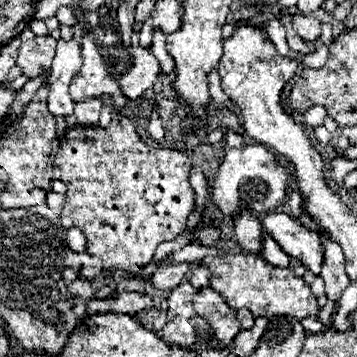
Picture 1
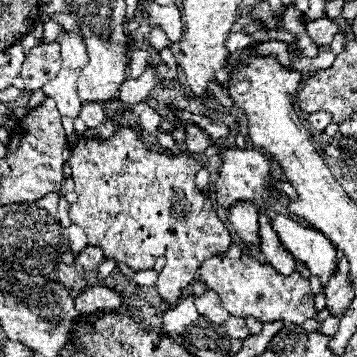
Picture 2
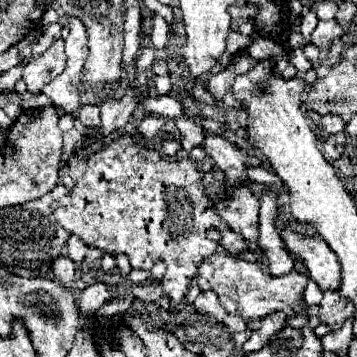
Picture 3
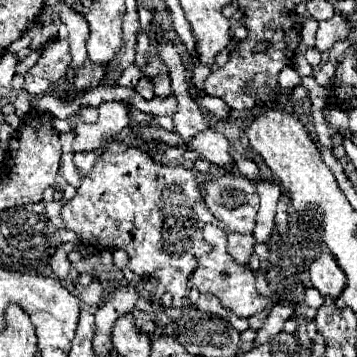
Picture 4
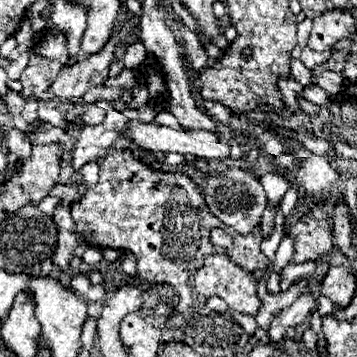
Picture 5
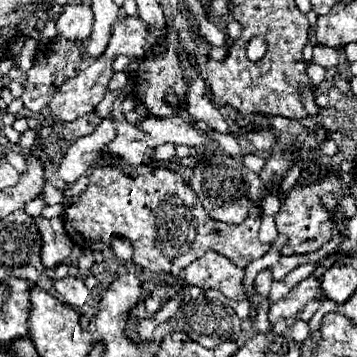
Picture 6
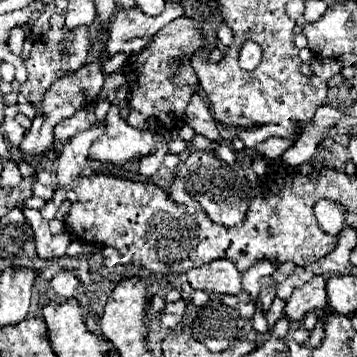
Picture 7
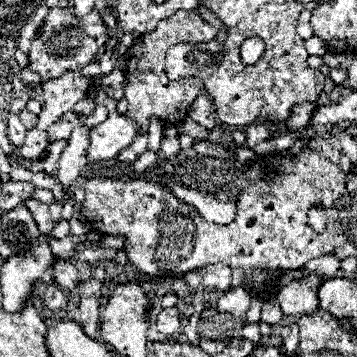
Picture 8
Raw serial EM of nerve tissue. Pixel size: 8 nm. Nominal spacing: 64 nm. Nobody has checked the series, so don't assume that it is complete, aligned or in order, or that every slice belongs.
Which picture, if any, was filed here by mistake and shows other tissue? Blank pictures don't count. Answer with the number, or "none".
none

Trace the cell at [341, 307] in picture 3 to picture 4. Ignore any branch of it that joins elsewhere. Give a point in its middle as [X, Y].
[341, 331]

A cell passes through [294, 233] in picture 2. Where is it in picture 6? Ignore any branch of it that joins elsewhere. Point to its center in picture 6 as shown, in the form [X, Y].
[341, 284]

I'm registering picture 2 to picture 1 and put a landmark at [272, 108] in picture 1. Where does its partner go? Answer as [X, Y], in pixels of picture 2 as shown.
[276, 112]

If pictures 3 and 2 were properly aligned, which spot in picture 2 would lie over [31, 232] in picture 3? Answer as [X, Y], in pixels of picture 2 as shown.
[37, 230]

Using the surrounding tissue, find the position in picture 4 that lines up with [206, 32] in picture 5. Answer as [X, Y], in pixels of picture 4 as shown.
[212, 33]

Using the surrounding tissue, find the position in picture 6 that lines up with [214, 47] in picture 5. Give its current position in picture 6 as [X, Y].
[220, 43]

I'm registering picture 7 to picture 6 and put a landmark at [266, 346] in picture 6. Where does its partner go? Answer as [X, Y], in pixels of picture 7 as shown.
[271, 351]

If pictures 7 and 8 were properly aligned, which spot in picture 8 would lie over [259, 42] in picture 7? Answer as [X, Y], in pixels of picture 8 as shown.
[262, 37]

